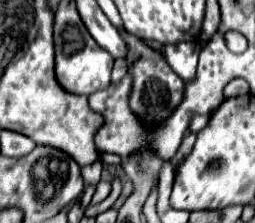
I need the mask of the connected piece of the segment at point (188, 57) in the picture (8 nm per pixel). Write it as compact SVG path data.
M154 41L144 42L154 49L160 49L166 55L168 65L176 71L176 75L180 75L180 79L184 79L186 83L190 83L190 79L196 79L196 65L198 65L198 53L200 53L198 43L158 45Z

